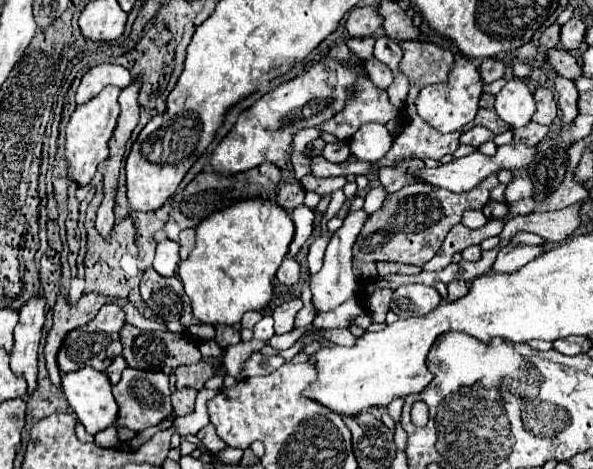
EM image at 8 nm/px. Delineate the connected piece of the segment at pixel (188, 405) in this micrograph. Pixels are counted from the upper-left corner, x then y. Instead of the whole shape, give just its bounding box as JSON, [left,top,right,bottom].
[167,389,197,419]

